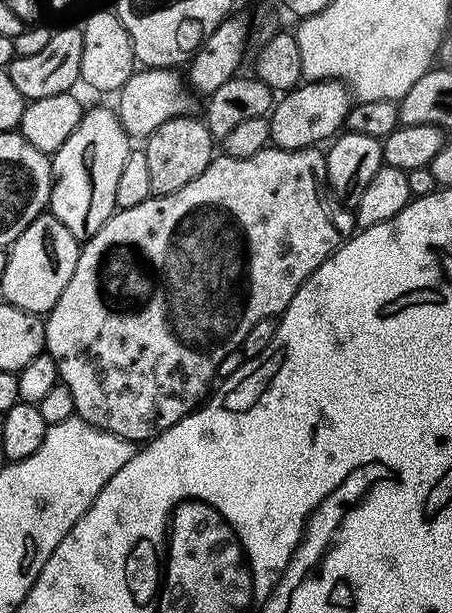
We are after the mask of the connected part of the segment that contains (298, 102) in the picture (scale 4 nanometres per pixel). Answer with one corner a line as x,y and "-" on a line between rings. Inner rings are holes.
312,81
283,92
268,114
270,145
276,149
309,149
329,142
345,126
352,94
340,81

